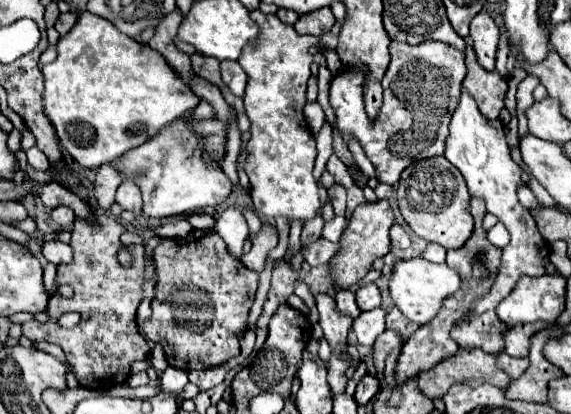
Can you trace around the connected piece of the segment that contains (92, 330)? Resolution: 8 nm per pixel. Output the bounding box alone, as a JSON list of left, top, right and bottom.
[22,215,150,391]

